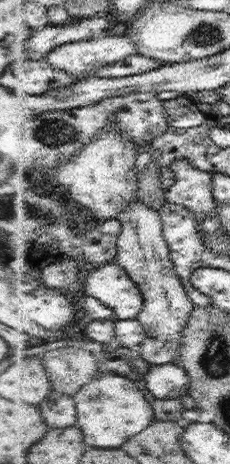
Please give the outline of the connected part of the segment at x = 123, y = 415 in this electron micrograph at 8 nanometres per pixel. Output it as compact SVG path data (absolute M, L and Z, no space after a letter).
M107 370L80 390L76 402L80 410L78 426L82 426L86 442L100 448L120 448L134 436L141 435L156 420L154 406L138 383L130 377Z

